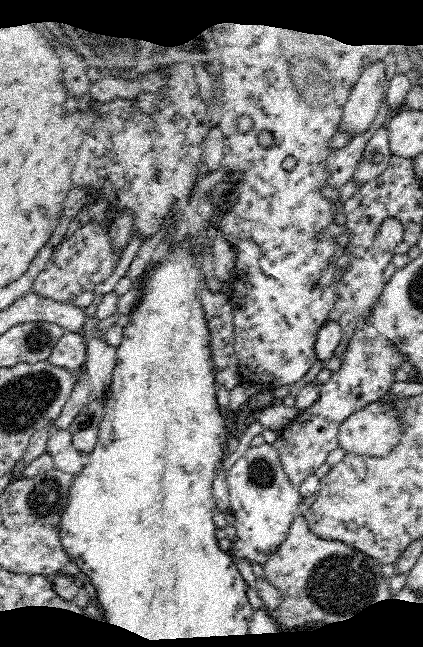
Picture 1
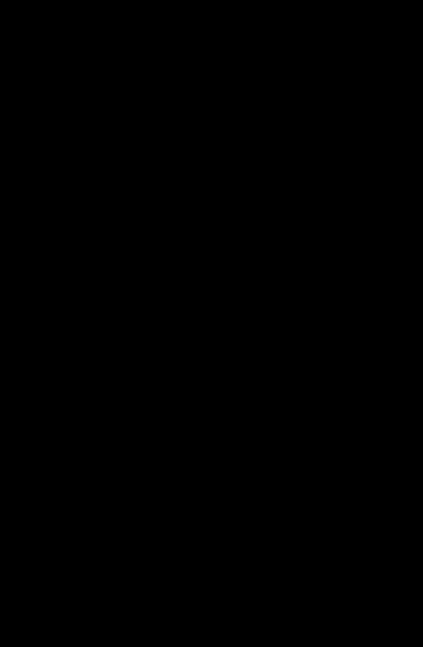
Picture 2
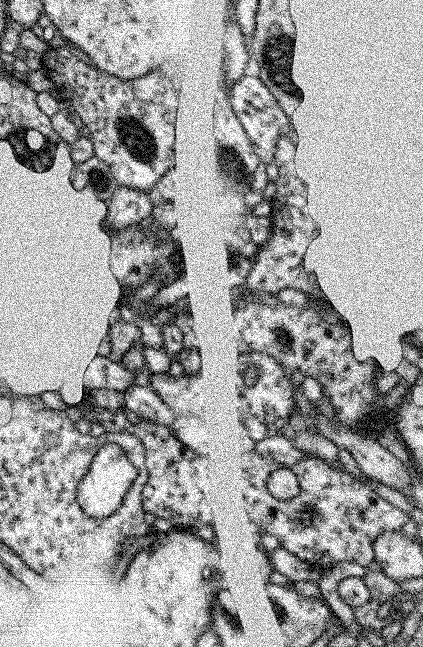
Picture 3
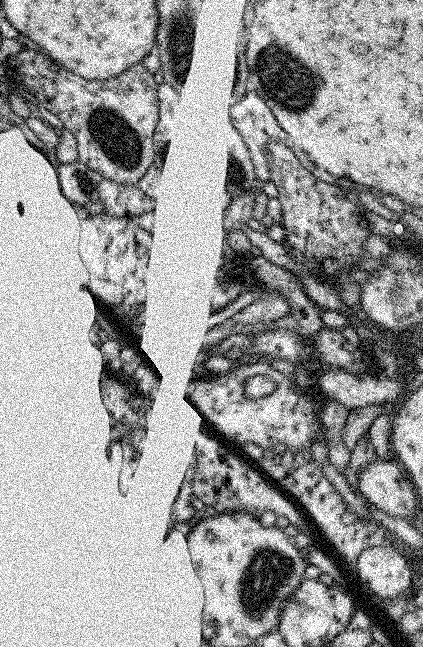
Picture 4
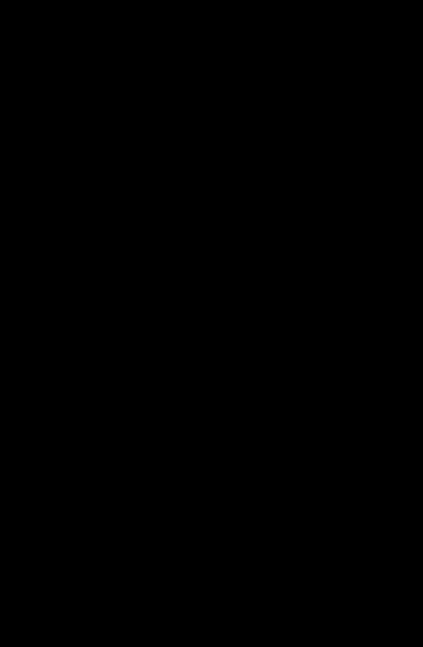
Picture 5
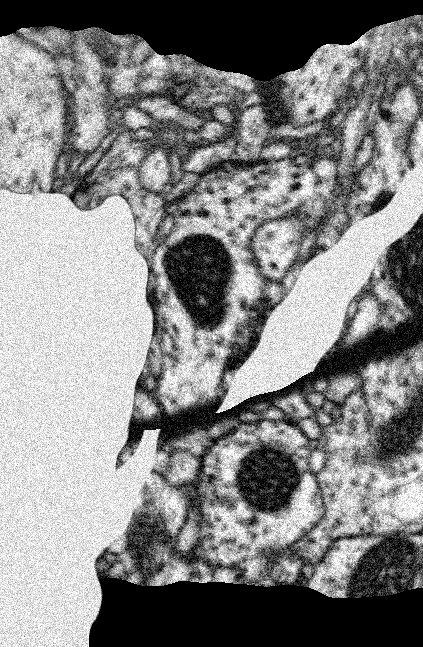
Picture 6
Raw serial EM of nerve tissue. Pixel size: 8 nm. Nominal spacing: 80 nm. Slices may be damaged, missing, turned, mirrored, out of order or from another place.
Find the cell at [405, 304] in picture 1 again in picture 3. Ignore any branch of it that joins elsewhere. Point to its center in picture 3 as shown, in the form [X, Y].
[166, 599]

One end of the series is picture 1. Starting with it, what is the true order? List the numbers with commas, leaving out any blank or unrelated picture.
1, 4, 3, 6

